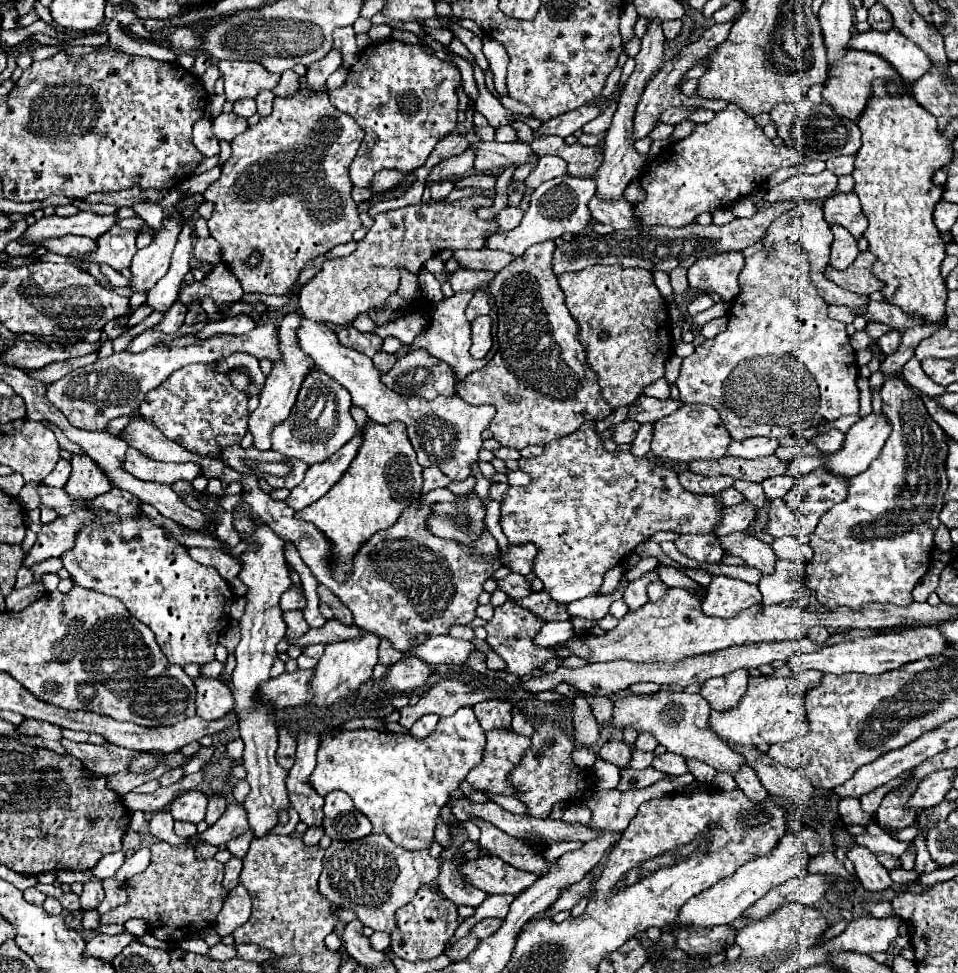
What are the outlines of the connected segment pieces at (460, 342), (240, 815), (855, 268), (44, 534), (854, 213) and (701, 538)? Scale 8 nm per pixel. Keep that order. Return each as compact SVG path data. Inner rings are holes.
M464 291L464 293L456 293L454 297L450 297L446 301L436 303L434 311L432 311L432 325L424 333L420 333L416 337L416 341L412 343L413 350L422 347L430 355L446 361L452 367L452 371L454 371L454 375L456 375L458 381L462 381L468 373L478 371L478 369L482 369L486 365L486 361L478 361L478 359L474 359L468 353L468 349L470 349L470 321L466 319L464 309L466 309L466 305L468 305L470 299L472 299L472 295L468 295Z
M230 803L226 813L212 825L208 827L204 833L196 833L194 837L190 837L190 845L194 847L196 841L208 841L212 845L222 845L228 843L230 839L246 833L248 827L248 813L242 805L238 803Z
M864 251L860 253L860 257L856 257L856 261L840 271L840 269L834 269L832 265L826 265L824 269L824 277L832 283L836 283L838 287L846 289L846 291L852 291L852 293L858 293L858 295L870 295L874 291L880 291L884 287L884 283L872 275L872 265L874 265L876 257L870 253L870 251Z
M76 509L66 517L58 517L56 521L42 527L36 545L24 559L24 567L32 567L34 563L40 563L50 557L60 557L64 551L72 549L76 535L90 523L120 523L120 515L100 509Z
M836 191L832 197L824 201L824 219L834 225L844 225L856 239L860 239L866 231L866 217L860 207L860 199L854 191L840 193Z
M682 535L678 537L676 541L676 547L696 559L696 561L710 561L710 563L718 563L724 555L724 549L718 541L718 537L712 537L712 535Z

